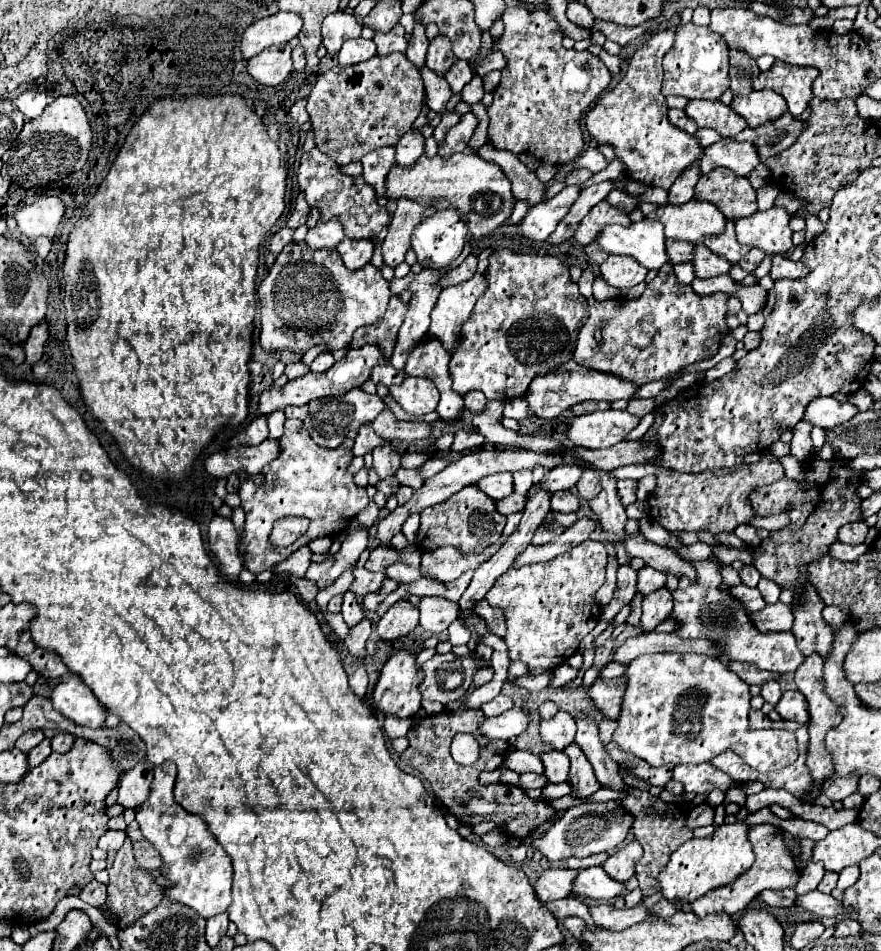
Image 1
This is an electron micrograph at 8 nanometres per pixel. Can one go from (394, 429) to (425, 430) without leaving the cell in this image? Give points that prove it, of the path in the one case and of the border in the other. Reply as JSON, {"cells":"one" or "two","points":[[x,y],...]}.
{"cells":"one","points":[[410,435]]}

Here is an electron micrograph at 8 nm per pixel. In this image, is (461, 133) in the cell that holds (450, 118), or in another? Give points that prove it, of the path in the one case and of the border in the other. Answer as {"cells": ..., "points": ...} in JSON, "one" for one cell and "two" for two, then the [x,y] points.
{"cells":"two","points":[[438,144],[443,142],[447,131],[457,125],[462,116]]}

